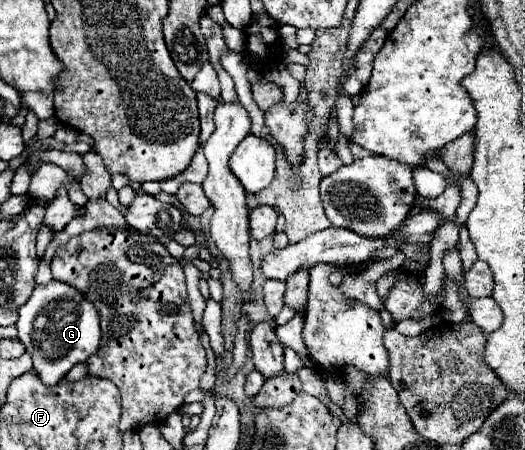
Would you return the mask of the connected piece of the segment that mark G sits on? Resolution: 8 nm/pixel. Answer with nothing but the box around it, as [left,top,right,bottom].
[18,280,100,386]

